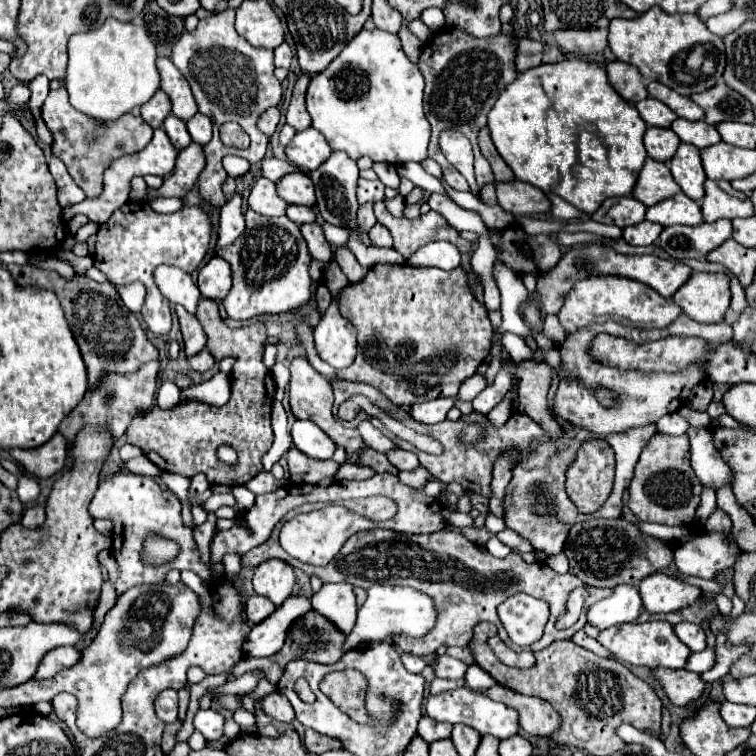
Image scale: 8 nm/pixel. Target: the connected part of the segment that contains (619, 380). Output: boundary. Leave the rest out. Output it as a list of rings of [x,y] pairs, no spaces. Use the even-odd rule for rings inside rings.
[[[680,314],[676,318],[676,322],[668,328],[662,330],[652,330],[652,332],[644,332],[638,328],[628,328],[622,326],[618,322],[604,322],[604,324],[590,324],[586,328],[576,330],[574,334],[568,334],[564,344],[558,346],[560,356],[562,356],[562,368],[558,372],[560,376],[560,384],[558,384],[558,392],[554,396],[554,414],[562,420],[586,428],[596,433],[614,433],[624,432],[628,428],[638,428],[640,424],[648,424],[648,422],[656,422],[658,418],[662,418],[665,414],[676,412],[688,398],[690,390],[702,382],[704,376],[700,376],[698,368],[688,368],[680,374],[642,374],[642,372],[614,372],[614,368],[596,364],[588,354],[588,344],[590,340],[600,334],[614,334],[614,336],[624,336],[636,344],[646,344],[646,342],[656,342],[668,336],[704,336],[706,342],[710,344],[720,344],[724,340],[732,340],[732,326],[726,322],[720,324],[700,324],[694,322],[690,316]],[[600,384],[606,384],[614,396],[616,403],[613,408],[604,408],[594,397],[594,390],[600,388]]]

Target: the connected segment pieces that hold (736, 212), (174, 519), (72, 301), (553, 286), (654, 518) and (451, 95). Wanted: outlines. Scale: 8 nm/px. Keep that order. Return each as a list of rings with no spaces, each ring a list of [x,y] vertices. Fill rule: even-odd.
[[[706,180],[706,196],[702,198],[702,214],[706,222],[720,218],[754,216],[752,202],[746,194],[734,190],[726,180]]]
[[[116,474],[104,482],[100,482],[92,502],[90,502],[90,514],[92,518],[106,518],[114,522],[112,530],[112,554],[118,564],[118,582],[116,582],[116,594],[126,592],[128,588],[136,584],[158,584],[164,580],[166,572],[172,568],[178,570],[194,570],[202,580],[210,576],[210,568],[200,562],[200,552],[196,550],[196,544],[192,540],[192,528],[186,528],[180,518],[182,504],[180,500],[166,488],[162,488],[156,480],[148,476],[136,476],[136,474]],[[146,536],[164,536],[166,540],[174,540],[180,546],[180,552],[174,560],[162,564],[162,566],[150,566],[144,564],[140,558],[142,544],[146,542]]]
[[[10,264],[8,272],[20,286],[38,286],[56,292],[58,300],[62,302],[66,320],[72,328],[72,334],[80,346],[82,358],[88,368],[88,382],[96,386],[104,372],[136,372],[140,364],[158,358],[158,350],[146,338],[138,318],[130,312],[118,290],[110,282],[94,282],[88,276],[76,276],[74,280],[64,280],[58,272],[36,268],[36,266],[16,266]]]
[[[582,244],[582,246],[574,246],[572,250],[568,250],[560,264],[556,268],[552,268],[552,272],[544,274],[538,280],[536,292],[540,294],[540,302],[542,302],[542,312],[546,314],[558,314],[564,298],[568,296],[568,292],[572,290],[574,282],[584,280],[588,276],[624,276],[624,278],[632,278],[638,280],[650,288],[654,288],[660,296],[664,298],[672,298],[674,292],[690,278],[692,268],[686,264],[678,264],[678,262],[668,262],[662,260],[658,256],[626,256],[626,254],[618,254],[612,248],[604,246],[604,244]]]
[[[656,434],[642,450],[634,480],[630,484],[630,508],[644,522],[658,522],[668,526],[688,526],[694,518],[694,510],[700,502],[702,486],[696,480],[690,464],[690,442],[688,436]]]
[[[502,26],[500,36],[492,38],[474,38],[462,30],[454,28],[444,28],[444,32],[436,32],[430,42],[422,48],[418,68],[426,78],[426,90],[424,90],[424,114],[432,126],[432,138],[428,146],[428,156],[436,160],[442,166],[444,180],[448,182],[450,188],[470,192],[468,182],[464,176],[444,160],[440,152],[438,138],[444,128],[460,128],[460,132],[472,142],[474,148],[474,170],[478,178],[480,190],[494,182],[490,164],[484,160],[484,156],[478,150],[478,130],[480,126],[486,126],[486,114],[492,110],[496,104],[500,92],[516,78],[516,68],[514,68],[514,46],[512,46],[512,36],[514,28],[512,26]]]

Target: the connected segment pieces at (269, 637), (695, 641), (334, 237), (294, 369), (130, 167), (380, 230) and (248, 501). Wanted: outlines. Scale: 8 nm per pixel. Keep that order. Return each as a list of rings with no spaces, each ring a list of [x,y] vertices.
[[[292,594],[280,608],[276,608],[272,616],[268,616],[266,620],[262,620],[250,630],[244,642],[244,654],[256,658],[276,654],[284,646],[290,626],[310,610],[312,604],[308,596]]]
[[[680,622],[674,626],[674,632],[692,652],[700,652],[706,648],[706,634],[700,626],[690,622]]]
[[[322,224],[322,230],[324,230],[324,238],[332,246],[344,246],[348,240],[348,234],[350,234],[350,228],[338,228],[332,224]]]
[[[294,358],[292,364],[290,364],[290,374],[292,374],[292,378],[290,378],[290,390],[288,390],[288,394],[290,394],[292,414],[294,414],[296,418],[312,420],[312,422],[314,422],[316,426],[320,426],[328,436],[332,436],[332,440],[334,440],[336,446],[344,446],[344,448],[346,448],[346,454],[358,454],[356,466],[368,466],[368,468],[372,468],[374,472],[380,472],[380,474],[382,474],[382,472],[390,472],[390,474],[394,474],[394,476],[398,474],[398,468],[388,462],[386,454],[380,454],[380,452],[376,452],[374,448],[370,448],[370,446],[362,440],[362,436],[360,436],[358,430],[344,428],[344,426],[334,418],[334,414],[332,414],[332,400],[334,400],[334,398],[332,398],[332,386],[330,386],[330,382],[328,382],[322,374],[318,374],[318,372],[308,364],[306,358]]]
[[[156,128],[156,130],[154,130],[154,138],[150,140],[150,144],[148,144],[144,150],[140,150],[140,152],[136,152],[136,154],[130,154],[130,156],[122,156],[120,160],[116,160],[116,162],[112,162],[112,164],[108,166],[108,170],[104,172],[104,192],[102,192],[102,196],[92,198],[92,200],[86,198],[86,200],[82,200],[80,204],[64,210],[64,220],[70,220],[74,214],[82,212],[82,214],[86,214],[92,222],[104,224],[104,222],[128,200],[128,184],[130,184],[132,176],[146,176],[146,174],[142,174],[142,172],[160,172],[160,174],[156,174],[156,176],[166,178],[166,176],[172,172],[172,168],[174,168],[174,160],[176,160],[176,148],[172,146],[172,142],[170,142],[170,138],[166,136],[166,132],[164,132],[162,128]]]
[[[374,224],[374,228],[370,230],[370,240],[372,240],[372,244],[376,244],[376,246],[392,248],[392,236],[390,236],[390,232],[388,232],[382,224]]]
[[[244,485],[232,487],[231,493],[235,498],[237,508],[240,511],[244,511],[244,508],[250,509],[255,502],[256,496],[245,488]]]

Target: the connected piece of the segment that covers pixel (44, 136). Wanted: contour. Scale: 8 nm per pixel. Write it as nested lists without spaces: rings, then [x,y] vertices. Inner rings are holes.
[[[36,116],[36,132],[38,132],[38,138],[40,138],[40,142],[44,142],[44,144],[52,144],[54,140],[52,140],[52,132],[48,130],[48,126],[44,124],[44,120],[42,120],[42,116]]]

